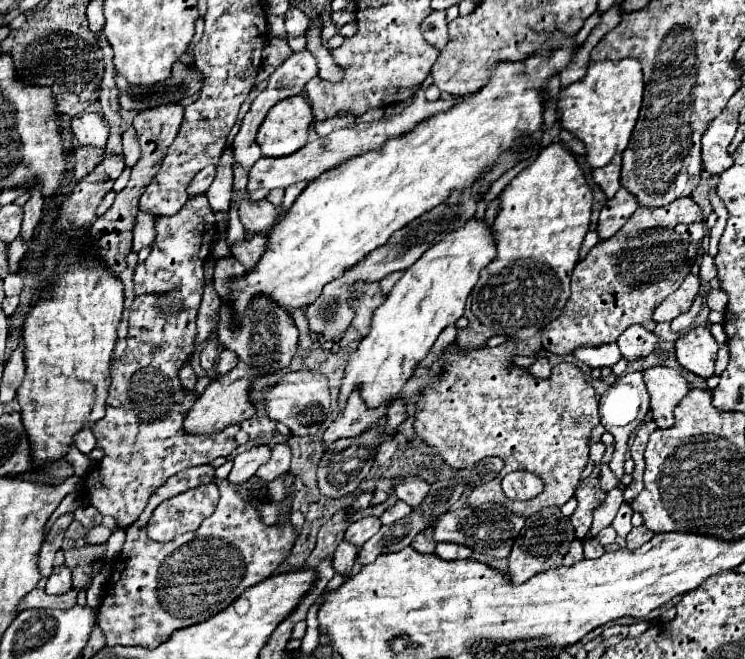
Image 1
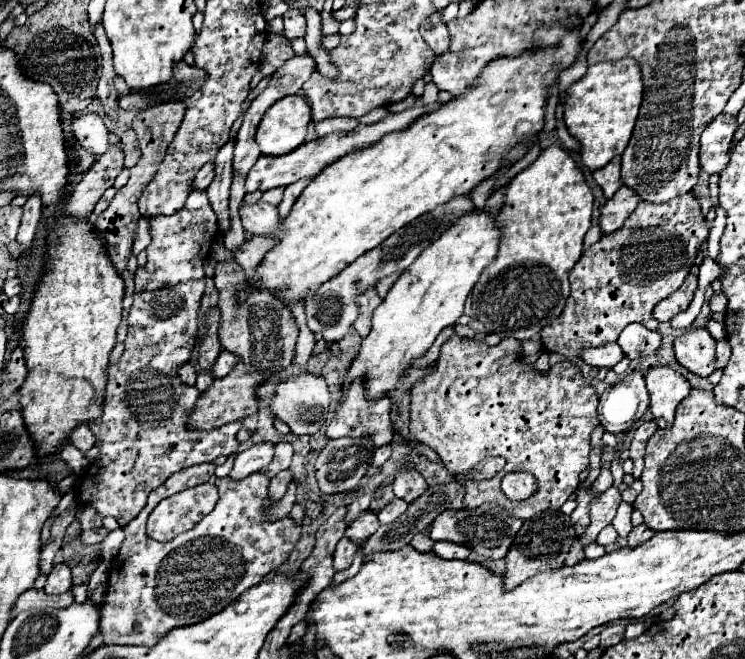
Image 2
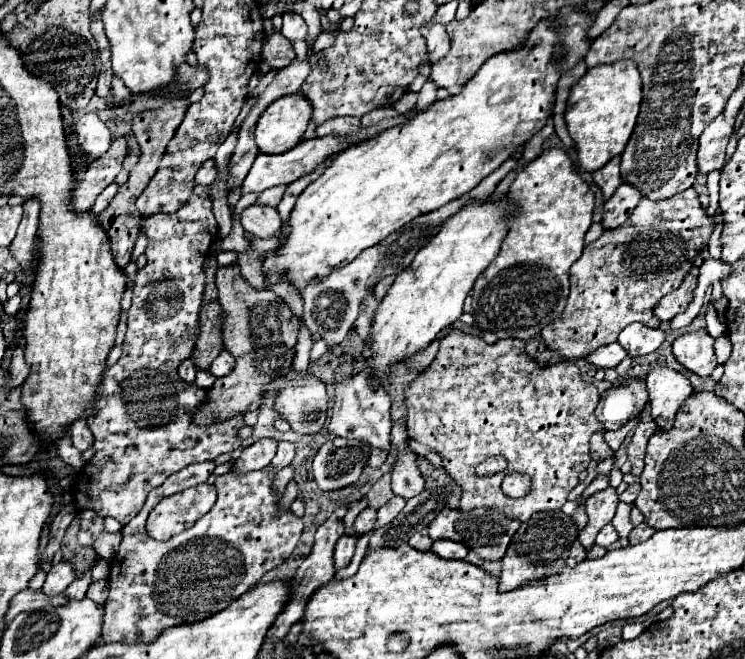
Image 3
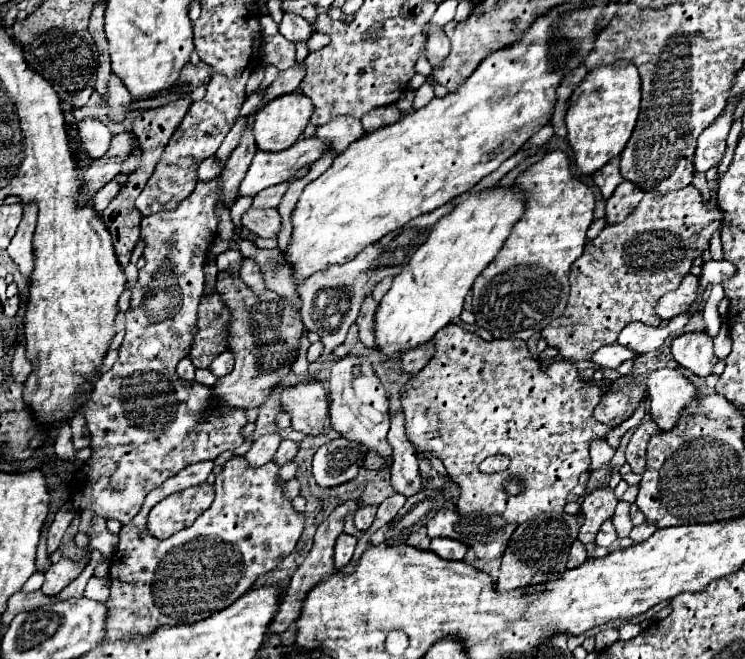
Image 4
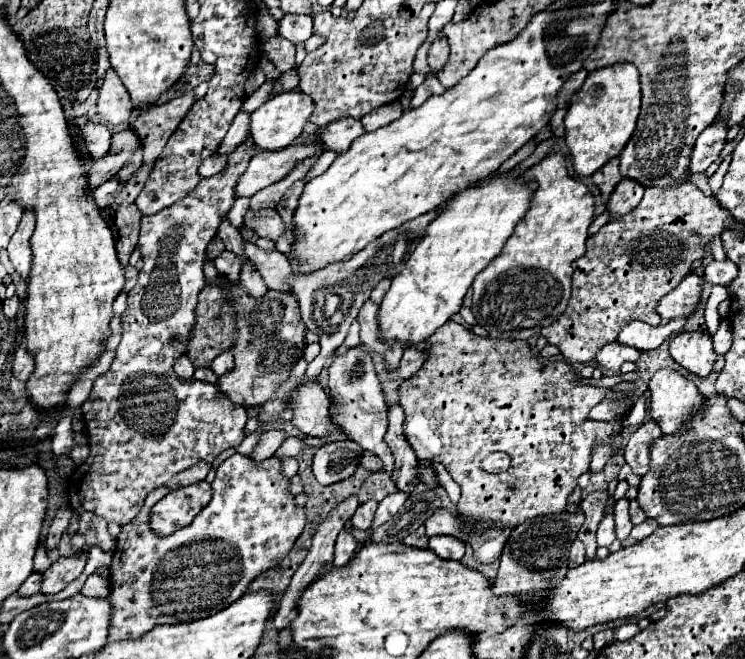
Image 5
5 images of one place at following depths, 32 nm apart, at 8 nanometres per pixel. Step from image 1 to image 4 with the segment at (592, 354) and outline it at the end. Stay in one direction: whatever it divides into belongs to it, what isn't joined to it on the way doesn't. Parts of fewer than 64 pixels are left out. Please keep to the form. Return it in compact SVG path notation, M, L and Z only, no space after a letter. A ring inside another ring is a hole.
M614 342L614 344L606 344L602 346L594 356L592 356L592 362L596 366L602 366L602 368L618 368L624 360L636 360L638 354L632 352L630 348Z

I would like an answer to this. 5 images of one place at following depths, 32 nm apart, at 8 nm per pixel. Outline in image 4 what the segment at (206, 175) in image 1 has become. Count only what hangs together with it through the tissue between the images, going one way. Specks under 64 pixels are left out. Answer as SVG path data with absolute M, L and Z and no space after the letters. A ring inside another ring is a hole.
M216 156L204 160L198 168L198 180L212 180L222 172L224 164L220 164L220 160L216 160Z

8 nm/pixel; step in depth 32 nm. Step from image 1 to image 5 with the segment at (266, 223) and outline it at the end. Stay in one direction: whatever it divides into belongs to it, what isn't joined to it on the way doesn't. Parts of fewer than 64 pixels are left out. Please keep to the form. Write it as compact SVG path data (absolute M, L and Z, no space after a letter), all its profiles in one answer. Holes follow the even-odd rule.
M268 208L268 210L248 210L246 216L244 216L244 226L252 228L258 236L274 240L274 242L286 232L284 220L272 208Z

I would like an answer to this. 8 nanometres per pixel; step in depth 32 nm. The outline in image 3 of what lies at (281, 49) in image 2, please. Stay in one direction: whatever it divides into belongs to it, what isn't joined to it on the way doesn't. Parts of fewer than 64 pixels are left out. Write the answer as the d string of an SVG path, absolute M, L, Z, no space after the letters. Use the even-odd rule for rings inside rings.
M272 34L264 40L262 46L262 60L266 64L270 64L272 68L286 68L288 64L292 64L292 60L296 58L294 54L294 46L290 40L286 40L282 34Z

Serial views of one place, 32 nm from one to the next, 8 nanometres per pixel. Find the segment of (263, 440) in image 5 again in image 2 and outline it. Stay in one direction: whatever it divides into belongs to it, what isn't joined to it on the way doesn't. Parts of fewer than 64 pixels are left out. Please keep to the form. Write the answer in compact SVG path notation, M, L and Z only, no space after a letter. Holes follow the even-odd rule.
M258 442L252 448L240 452L234 460L234 468L232 468L232 478L240 480L252 472L258 472L260 468L268 466L274 458L274 446L272 442Z

